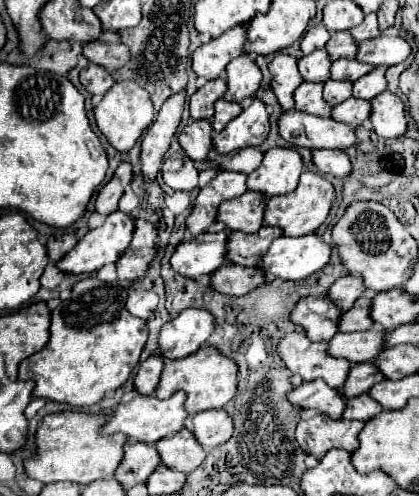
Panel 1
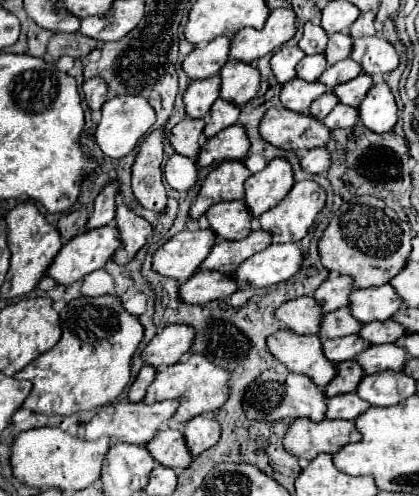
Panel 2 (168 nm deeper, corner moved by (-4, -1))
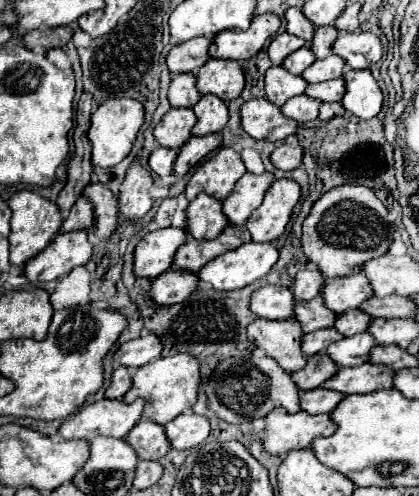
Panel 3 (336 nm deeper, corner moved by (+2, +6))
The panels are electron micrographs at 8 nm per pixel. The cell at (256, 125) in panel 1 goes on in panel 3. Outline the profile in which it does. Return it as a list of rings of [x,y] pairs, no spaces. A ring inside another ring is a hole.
[[[208,134],[208,136],[192,136],[184,148],[180,148],[176,160],[174,160],[174,176],[182,178],[192,166],[196,166],[206,154],[216,150],[220,146],[220,134]]]

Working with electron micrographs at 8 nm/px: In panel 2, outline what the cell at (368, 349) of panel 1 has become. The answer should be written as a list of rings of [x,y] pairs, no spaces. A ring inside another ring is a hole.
[[[350,335],[350,337],[340,337],[340,339],[328,339],[324,341],[324,355],[332,363],[342,363],[348,359],[356,359],[370,343],[362,339],[360,335]]]

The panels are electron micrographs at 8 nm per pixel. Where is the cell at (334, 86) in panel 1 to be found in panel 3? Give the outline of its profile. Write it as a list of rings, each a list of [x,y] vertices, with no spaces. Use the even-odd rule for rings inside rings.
[[[300,94],[300,96],[294,96],[292,100],[288,100],[280,110],[284,116],[304,124],[304,122],[312,122],[318,118],[318,106],[320,106],[318,100],[312,100],[308,96]]]

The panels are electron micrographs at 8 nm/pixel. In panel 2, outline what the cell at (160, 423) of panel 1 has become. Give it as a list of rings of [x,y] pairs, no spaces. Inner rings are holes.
[[[178,399],[172,401],[160,401],[154,405],[146,405],[146,403],[130,403],[130,401],[118,401],[118,403],[110,403],[98,409],[98,413],[94,415],[94,419],[86,425],[84,431],[84,439],[86,441],[96,441],[104,435],[108,435],[114,443],[136,443],[136,445],[146,445],[154,433],[160,429],[162,423],[166,423],[178,409]]]

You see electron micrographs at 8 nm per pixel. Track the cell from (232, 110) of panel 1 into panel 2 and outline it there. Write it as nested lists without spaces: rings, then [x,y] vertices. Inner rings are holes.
[[[218,99],[214,105],[212,105],[212,111],[210,111],[210,121],[206,123],[206,137],[214,137],[216,133],[220,133],[222,129],[234,125],[238,121],[238,115],[240,115],[240,109],[224,99]]]

